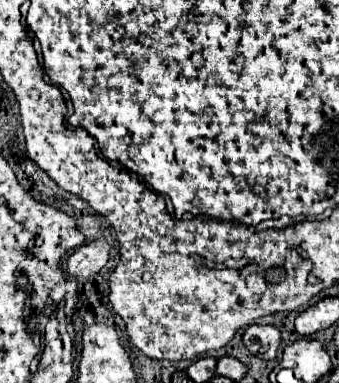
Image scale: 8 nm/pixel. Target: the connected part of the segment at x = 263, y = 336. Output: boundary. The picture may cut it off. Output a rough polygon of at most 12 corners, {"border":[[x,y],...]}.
{"border":[[250,325],[242,339],[260,359],[274,359],[280,331],[274,325]]}

